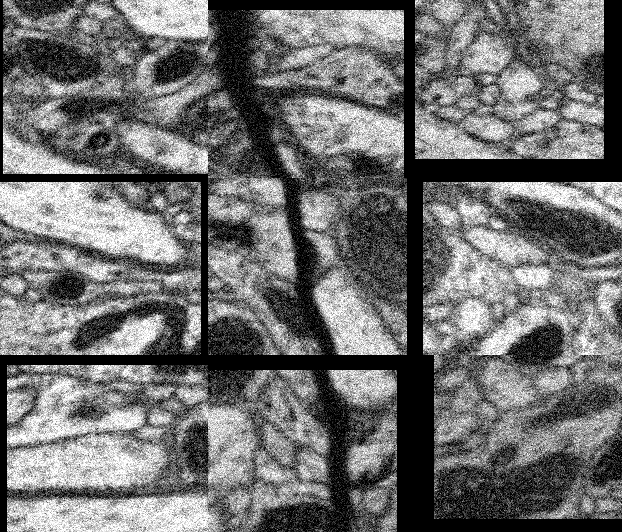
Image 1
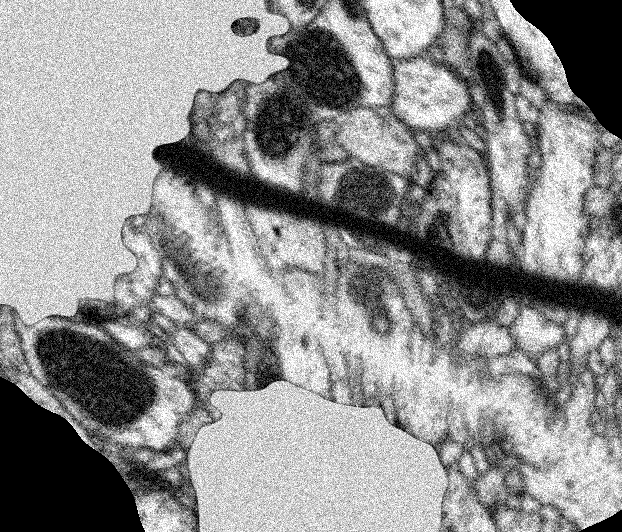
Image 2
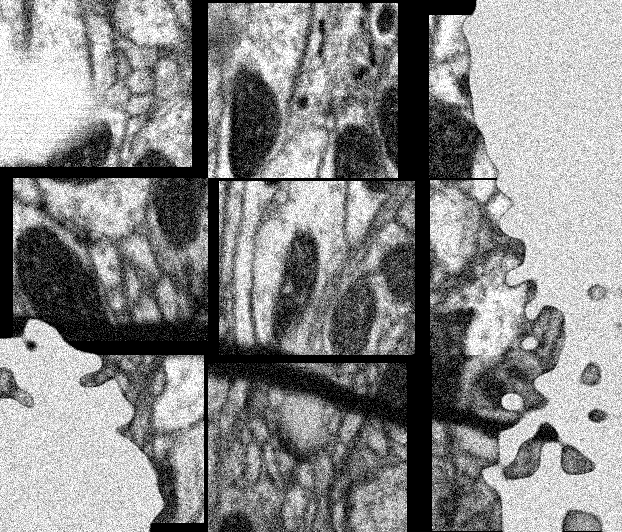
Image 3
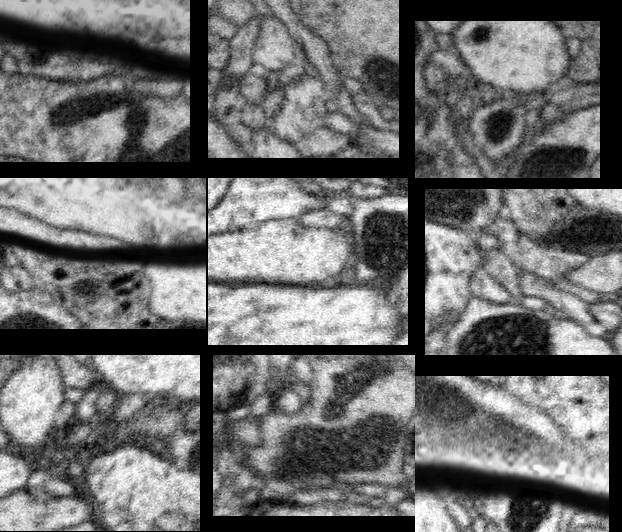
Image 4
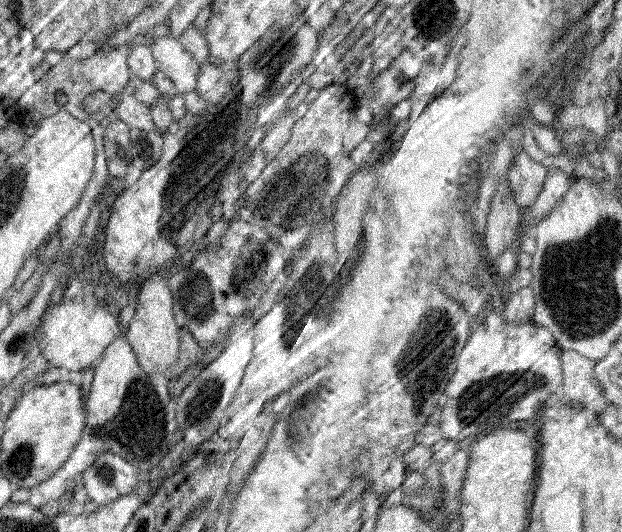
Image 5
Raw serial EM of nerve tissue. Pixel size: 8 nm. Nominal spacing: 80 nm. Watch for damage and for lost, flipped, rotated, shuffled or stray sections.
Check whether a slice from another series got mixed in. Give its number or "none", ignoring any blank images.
none

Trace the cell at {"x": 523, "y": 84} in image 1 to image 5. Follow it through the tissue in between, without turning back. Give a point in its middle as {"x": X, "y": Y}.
{"x": 171, "y": 57}

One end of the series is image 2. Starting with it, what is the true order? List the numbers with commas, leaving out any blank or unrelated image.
2, 3, 5, 4, 1

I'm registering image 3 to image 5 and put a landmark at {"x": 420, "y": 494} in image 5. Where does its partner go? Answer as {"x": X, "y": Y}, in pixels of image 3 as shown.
{"x": 133, "y": 55}

